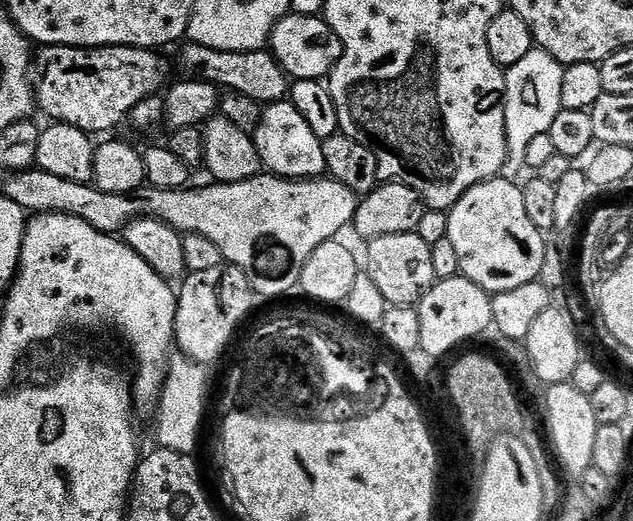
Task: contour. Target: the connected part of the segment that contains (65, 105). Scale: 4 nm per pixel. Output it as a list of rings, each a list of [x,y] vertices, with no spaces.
[[[43,46],[39,51],[42,52],[39,55],[37,52],[32,59],[32,86],[37,108],[47,115],[47,120],[67,123],[87,133],[110,131],[125,124],[140,101],[159,94],[171,82],[170,67],[162,56],[165,54],[148,47]]]

